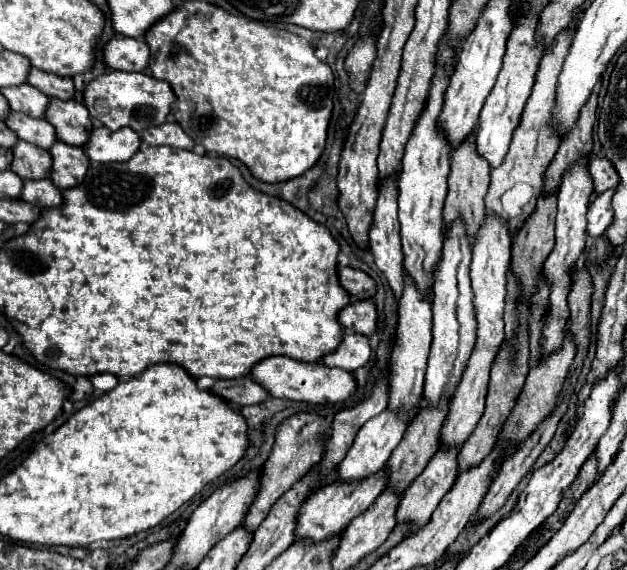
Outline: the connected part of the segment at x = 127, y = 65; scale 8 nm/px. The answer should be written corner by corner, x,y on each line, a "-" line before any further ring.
116,36
104,48
104,62
112,70
146,72
150,62
150,50
148,50
148,44
140,38

